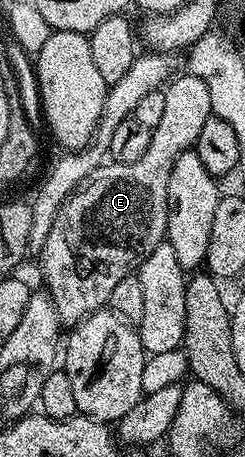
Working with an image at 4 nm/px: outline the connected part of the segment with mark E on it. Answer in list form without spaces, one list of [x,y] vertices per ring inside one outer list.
[[[179,74],[174,77],[162,89],[165,94],[165,110],[161,117],[161,122],[157,122],[157,126],[151,129],[151,141],[149,142],[149,150],[145,150],[145,154],[138,162],[129,162],[128,164],[116,164],[114,162],[104,162],[100,168],[93,174],[89,174],[89,178],[85,182],[81,182],[77,186],[77,190],[73,190],[73,194],[69,194],[67,201],[57,210],[57,218],[53,218],[53,227],[49,230],[49,238],[45,238],[42,248],[38,249],[39,268],[43,271],[43,280],[45,291],[51,297],[53,306],[57,310],[60,321],[64,325],[74,326],[80,320],[84,320],[90,316],[92,312],[100,311],[106,305],[109,293],[117,286],[117,282],[121,282],[121,278],[133,276],[138,273],[141,262],[145,262],[145,258],[149,258],[149,254],[153,254],[153,250],[157,250],[157,246],[164,243],[167,234],[167,195],[169,194],[169,174],[173,170],[173,162],[182,152],[190,152],[194,149],[197,142],[197,134],[201,134],[201,130],[205,127],[205,122],[210,118],[211,103],[209,102],[209,89],[205,87],[205,82],[201,82],[201,78],[190,74]]]

